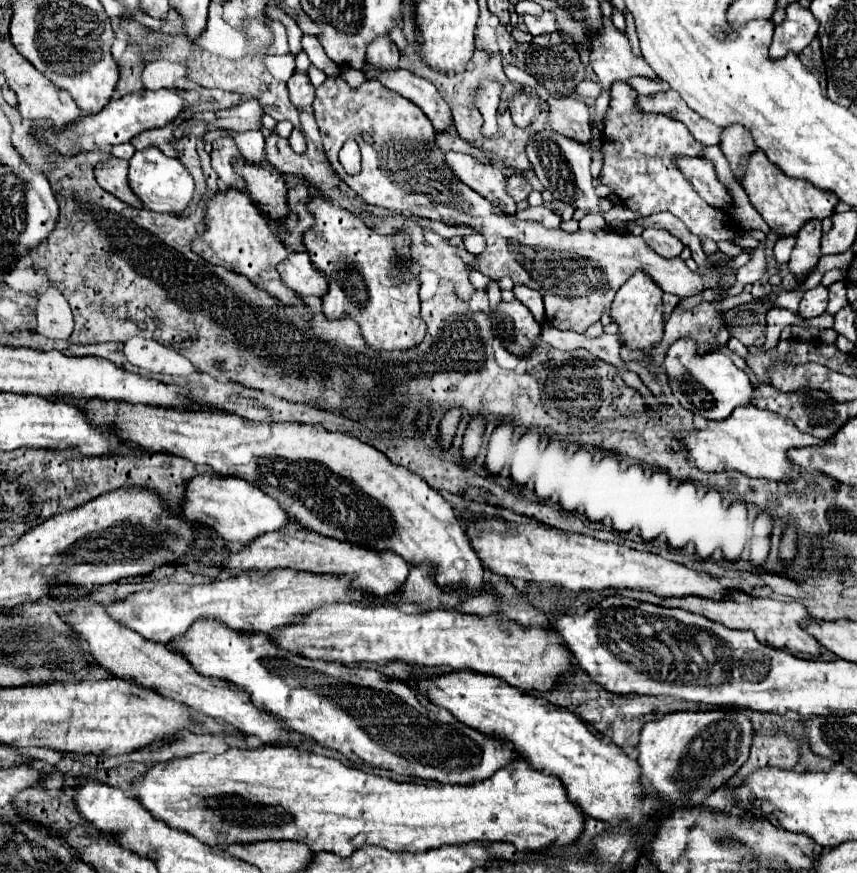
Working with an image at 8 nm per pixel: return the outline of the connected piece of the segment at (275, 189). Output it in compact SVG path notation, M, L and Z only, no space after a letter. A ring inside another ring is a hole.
M243 158L235 162L235 172L239 172L245 178L249 194L253 196L255 202L261 204L261 208L263 208L263 212L267 212L267 216L271 216L271 218L285 216L287 184L279 176L279 172L269 172L269 170L261 168L259 164L247 162Z

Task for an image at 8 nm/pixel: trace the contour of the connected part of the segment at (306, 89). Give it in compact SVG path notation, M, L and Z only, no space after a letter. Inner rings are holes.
M293 74L287 82L287 88L289 88L289 98L293 102L293 106L297 110L303 110L303 112L309 112L313 114L313 98L315 98L315 88L311 86L307 74Z

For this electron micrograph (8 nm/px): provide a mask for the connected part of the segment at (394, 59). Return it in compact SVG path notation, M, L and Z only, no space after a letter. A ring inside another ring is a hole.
M383 36L367 46L367 72L391 72L399 68L399 50L391 38Z

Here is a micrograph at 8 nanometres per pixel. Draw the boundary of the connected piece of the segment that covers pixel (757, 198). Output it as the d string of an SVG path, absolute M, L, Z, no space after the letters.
M757 150L749 160L747 166L741 172L743 188L755 206L755 210L763 216L763 220L769 224L769 228L779 236L779 238L789 238L797 236L797 232L811 220L825 220L835 214L835 204L839 198L833 192L819 190L807 180L795 180L785 176L775 164L767 160L767 156Z

